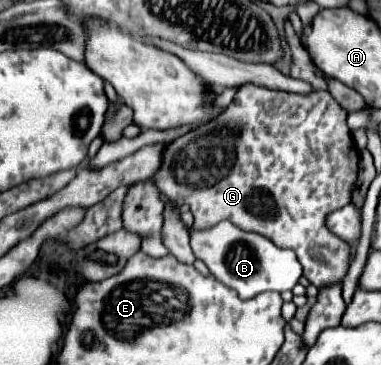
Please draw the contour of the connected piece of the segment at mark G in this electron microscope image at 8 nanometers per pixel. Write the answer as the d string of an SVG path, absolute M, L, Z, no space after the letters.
M245 83L245 85L239 85L237 87L237 93L231 101L231 105L219 113L217 117L213 117L211 121L199 125L197 129L189 131L187 135L183 137L177 137L167 149L165 149L165 155L163 155L163 165L159 169L159 173L153 177L155 181L159 181L159 189L163 189L163 193L177 203L177 197L181 205L189 205L193 217L195 217L195 223L193 223L193 229L209 229L213 225L217 225L219 221L223 219L229 219L233 221L237 227L241 227L243 231L255 231L267 239L271 239L277 247L281 249L291 249L295 251L301 267L303 267L303 275L315 285L315 287L323 287L323 285L329 285L329 283L341 283L343 277L347 275L347 269L349 269L349 263L351 263L351 245L339 237L335 237L325 225L325 217L327 213L335 211L335 209L341 209L343 205L349 203L349 195L351 195L351 189L355 185L355 169L357 169L357 163L359 163L359 153L355 149L355 143L351 139L351 131L347 127L347 111L331 97L329 91L321 91L321 89L315 89L307 95L303 93L289 93L289 91L279 91L279 89L269 89L269 87L263 87L263 85L255 85L255 83Z

